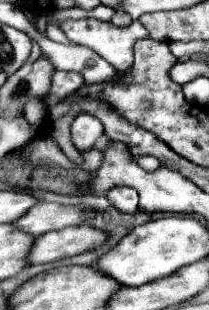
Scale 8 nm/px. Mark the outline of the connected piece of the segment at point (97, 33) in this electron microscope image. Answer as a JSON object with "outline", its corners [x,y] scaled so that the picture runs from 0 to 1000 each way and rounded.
{"outline":[[[459,58],[316,65],[287,77],[335,135],[421,148],[517,194],[555,226],[593,232],[632,213],[632,148],[670,123],[708,123],[708,97],[651,65],[603,90],[498,77]]]}

